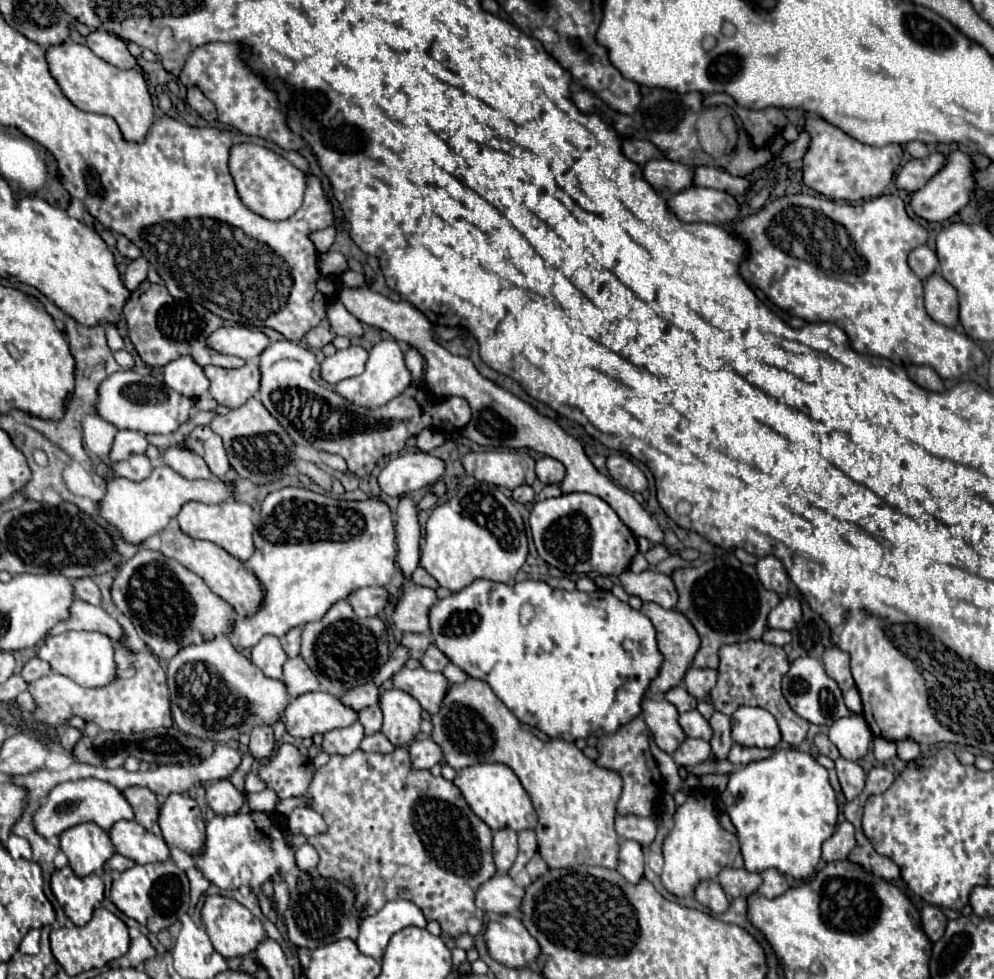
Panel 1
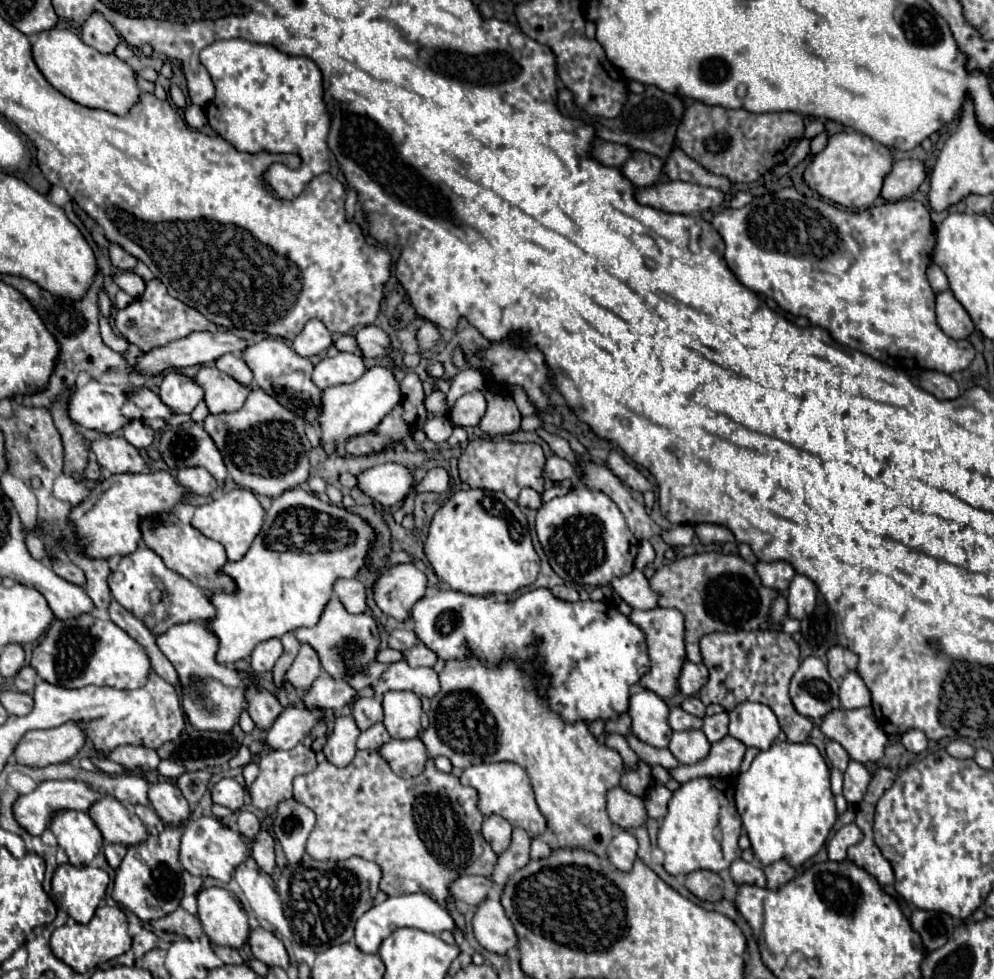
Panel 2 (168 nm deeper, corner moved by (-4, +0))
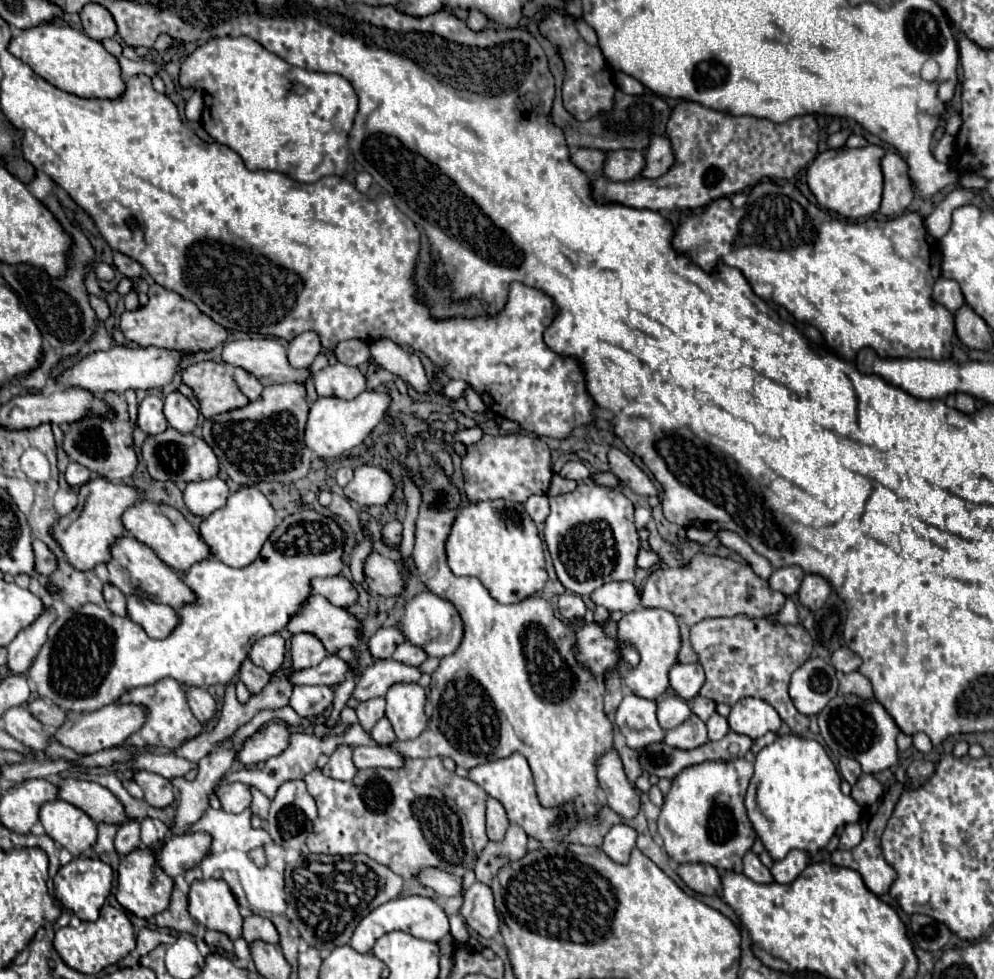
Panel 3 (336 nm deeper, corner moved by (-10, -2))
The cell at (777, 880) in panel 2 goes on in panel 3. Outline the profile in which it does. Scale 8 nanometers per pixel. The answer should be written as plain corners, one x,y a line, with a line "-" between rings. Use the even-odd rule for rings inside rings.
792,850
784,860
774,862
770,868
774,880
778,884
790,884
796,880
796,876
808,866
808,854
802,850

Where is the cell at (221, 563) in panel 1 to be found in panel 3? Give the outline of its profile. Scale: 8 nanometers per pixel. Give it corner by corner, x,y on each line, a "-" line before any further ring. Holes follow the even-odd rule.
142,500
140,504
128,508
122,516
124,528
140,542
144,542
146,546
150,546
168,566
172,566
174,570
178,570
182,576
192,568
194,562
202,562
206,558
212,556
210,546
202,540
202,536
192,528
192,524
182,516
182,512
178,512
172,506
166,504
158,504
158,502
148,502

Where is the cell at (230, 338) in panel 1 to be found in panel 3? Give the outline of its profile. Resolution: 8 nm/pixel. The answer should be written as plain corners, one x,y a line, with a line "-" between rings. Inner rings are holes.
114,346
106,352
94,352
86,358
82,358
74,368
66,370
60,376
62,386
78,386
86,388
94,394
102,392
118,392
124,394
126,390
154,390
154,388
164,388
166,384
172,382
174,374
178,372
180,362
186,358
186,352
170,352
164,348
126,348
126,346

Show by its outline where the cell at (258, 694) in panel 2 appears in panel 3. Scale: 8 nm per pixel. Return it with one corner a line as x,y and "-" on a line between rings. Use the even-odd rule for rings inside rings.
244,660
242,668
240,668
240,680
246,684
246,688
250,690
250,694
258,694
268,684
270,674
266,670
254,666
250,660

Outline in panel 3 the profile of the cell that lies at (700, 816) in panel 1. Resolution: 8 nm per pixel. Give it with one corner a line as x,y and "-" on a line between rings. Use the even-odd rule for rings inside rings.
748,752
744,758
732,760
732,762
702,762
696,766
690,766
682,770
674,780
672,788
664,798
662,812
658,816
658,834
664,840
664,850
672,860
678,864
710,864
720,872
732,870
732,872
742,872
742,856
752,848
756,840
756,832
746,816
746,806
744,806
744,794
750,784
754,772
754,754

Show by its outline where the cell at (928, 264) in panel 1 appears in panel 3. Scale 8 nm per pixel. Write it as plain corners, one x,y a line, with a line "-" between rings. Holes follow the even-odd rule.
938,278
936,280
932,298
934,298
934,302
946,306
950,312
956,312
964,304
964,296
960,292
958,282
950,280
950,278

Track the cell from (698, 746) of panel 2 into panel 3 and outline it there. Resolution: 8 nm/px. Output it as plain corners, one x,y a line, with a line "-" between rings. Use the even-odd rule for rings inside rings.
692,714
690,720
686,720
684,724
680,724
678,728
672,728
666,732
666,740
668,746
672,748
680,748
680,750
694,750
702,744
708,742
706,736
706,724
702,720
698,720
698,716

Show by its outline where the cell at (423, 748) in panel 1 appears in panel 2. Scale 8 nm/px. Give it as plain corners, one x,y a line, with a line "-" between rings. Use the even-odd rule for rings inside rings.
418,738
412,740
390,740
378,748
378,754
390,764
394,774
402,778
414,778
424,770
428,752

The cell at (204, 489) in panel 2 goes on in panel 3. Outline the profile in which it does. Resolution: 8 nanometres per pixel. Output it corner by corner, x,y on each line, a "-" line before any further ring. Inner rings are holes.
220,478
188,482
184,490
184,502
192,514
206,518
214,510
222,508
228,498
228,486

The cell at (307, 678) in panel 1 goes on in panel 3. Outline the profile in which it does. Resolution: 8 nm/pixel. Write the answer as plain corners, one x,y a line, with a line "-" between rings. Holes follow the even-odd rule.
296,634
292,638
290,652
294,660
294,670
306,670
318,666
326,656
322,642
312,634

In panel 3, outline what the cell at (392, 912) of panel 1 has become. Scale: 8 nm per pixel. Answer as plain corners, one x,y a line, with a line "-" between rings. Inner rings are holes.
406,896
406,898
394,898
382,906
378,906
376,910
372,910
354,930
354,936
350,940
350,946
358,952
370,952
374,942
378,938
382,938
388,932
394,930
402,930
408,932
416,938
422,940
430,940
430,942
438,942
440,938
444,938
450,932
450,924
448,924
448,916
446,912
432,900
426,896

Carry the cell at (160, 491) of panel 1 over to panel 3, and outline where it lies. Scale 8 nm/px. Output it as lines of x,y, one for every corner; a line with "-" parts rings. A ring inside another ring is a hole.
94,478
80,488
80,506
76,512
60,518
50,532
76,570
92,570
96,564
110,560
110,548
114,540
124,536
122,512
130,508
130,504
138,504
138,500
142,500
138,488
128,484
112,484
106,478

